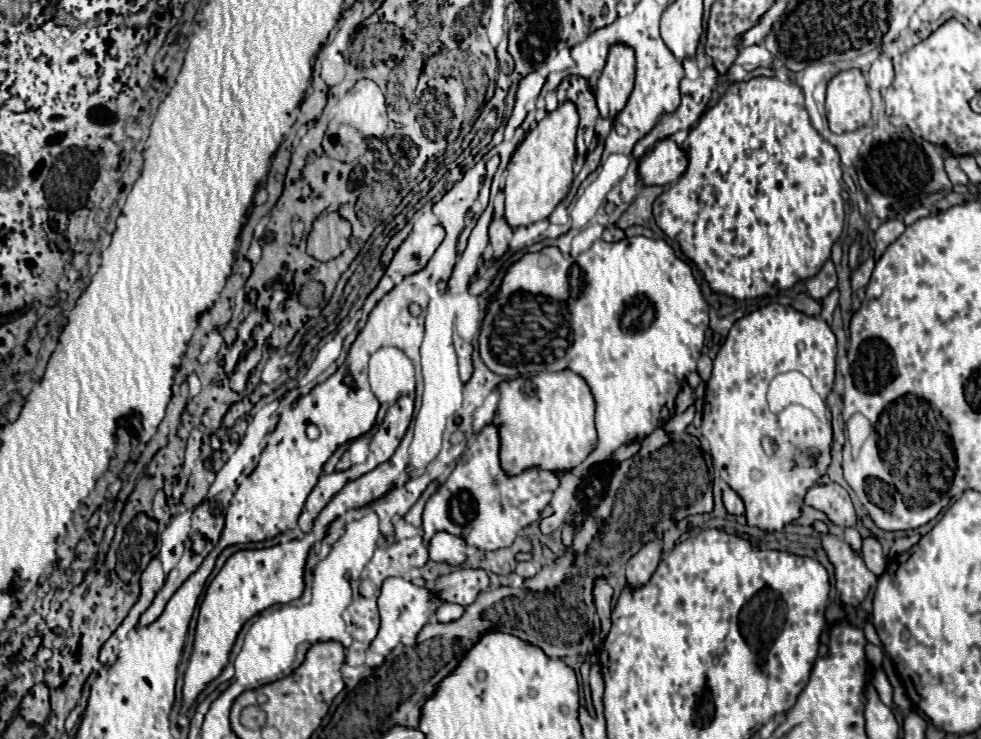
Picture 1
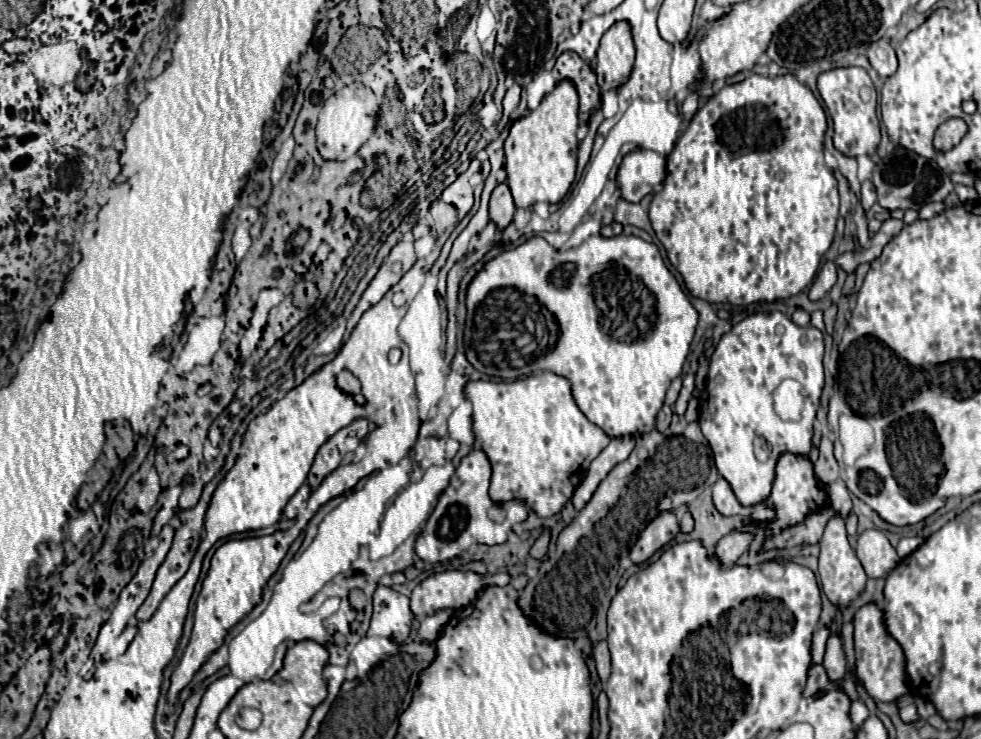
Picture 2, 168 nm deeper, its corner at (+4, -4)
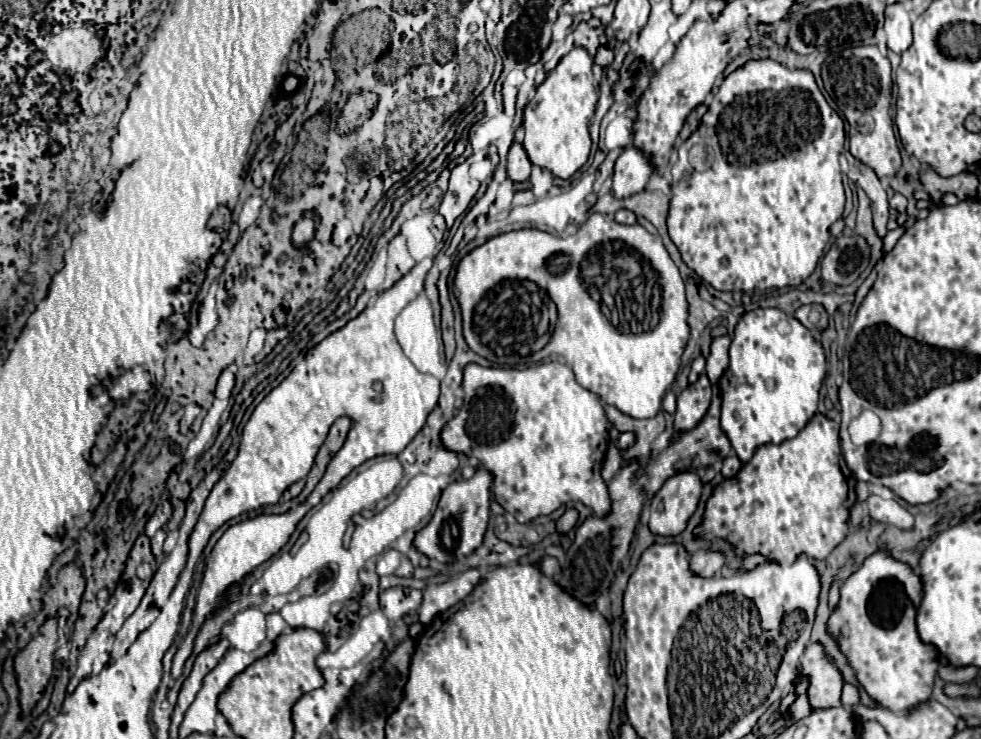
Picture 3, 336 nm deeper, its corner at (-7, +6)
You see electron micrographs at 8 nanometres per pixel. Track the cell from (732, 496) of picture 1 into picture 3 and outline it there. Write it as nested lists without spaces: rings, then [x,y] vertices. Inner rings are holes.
[[[731,454],[731,456],[727,456],[727,458],[723,460],[721,474],[723,474],[725,478],[731,478],[731,476],[735,476],[735,474],[739,472],[739,468],[741,468],[741,460],[739,460],[735,454]]]

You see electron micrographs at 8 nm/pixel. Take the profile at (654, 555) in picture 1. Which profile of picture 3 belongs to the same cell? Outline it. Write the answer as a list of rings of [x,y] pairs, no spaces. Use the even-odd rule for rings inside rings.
[[[695,470],[679,472],[661,486],[651,500],[649,528],[653,534],[679,534],[695,512],[703,492],[703,482]]]

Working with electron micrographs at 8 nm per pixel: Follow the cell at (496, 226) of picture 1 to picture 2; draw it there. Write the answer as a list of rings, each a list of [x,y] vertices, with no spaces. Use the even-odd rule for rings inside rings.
[[[498,184],[490,196],[490,222],[498,230],[506,230],[512,222],[516,208],[512,204],[512,194],[508,192],[506,184]]]

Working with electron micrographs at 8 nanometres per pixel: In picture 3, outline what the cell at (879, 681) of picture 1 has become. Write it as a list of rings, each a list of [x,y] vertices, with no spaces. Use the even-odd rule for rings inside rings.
[[[877,550],[841,584],[839,592],[839,604],[829,616],[827,632],[845,654],[857,682],[891,712],[905,712],[927,702],[939,668],[939,652],[933,644],[921,642],[915,624],[923,598],[921,576],[889,552]]]

